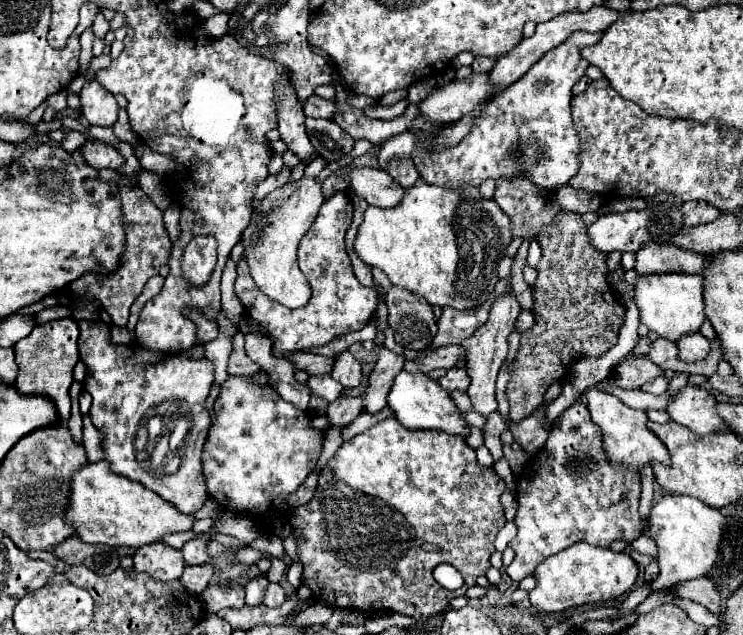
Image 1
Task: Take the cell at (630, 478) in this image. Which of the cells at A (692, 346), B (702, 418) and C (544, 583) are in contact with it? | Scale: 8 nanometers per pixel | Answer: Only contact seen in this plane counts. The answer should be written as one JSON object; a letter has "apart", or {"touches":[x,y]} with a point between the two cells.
{"A":"apart","B":"apart","C":{"touches":[568,547]}}

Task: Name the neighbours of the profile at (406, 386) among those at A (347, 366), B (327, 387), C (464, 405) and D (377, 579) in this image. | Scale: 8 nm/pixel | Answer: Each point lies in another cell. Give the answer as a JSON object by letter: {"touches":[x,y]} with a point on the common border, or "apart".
{"A":"apart","B":"apart","C":{"touches":[455,403]},"D":{"touches":[427,428]}}

